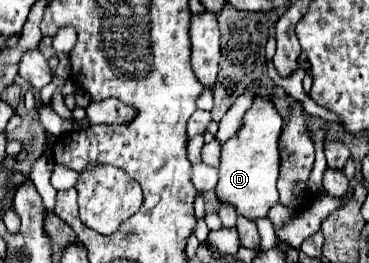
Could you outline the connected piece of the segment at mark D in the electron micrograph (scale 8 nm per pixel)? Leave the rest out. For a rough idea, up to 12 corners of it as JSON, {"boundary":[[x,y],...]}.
{"boundary":[[273,101],[221,147],[217,197],[251,221],[279,199]]}

